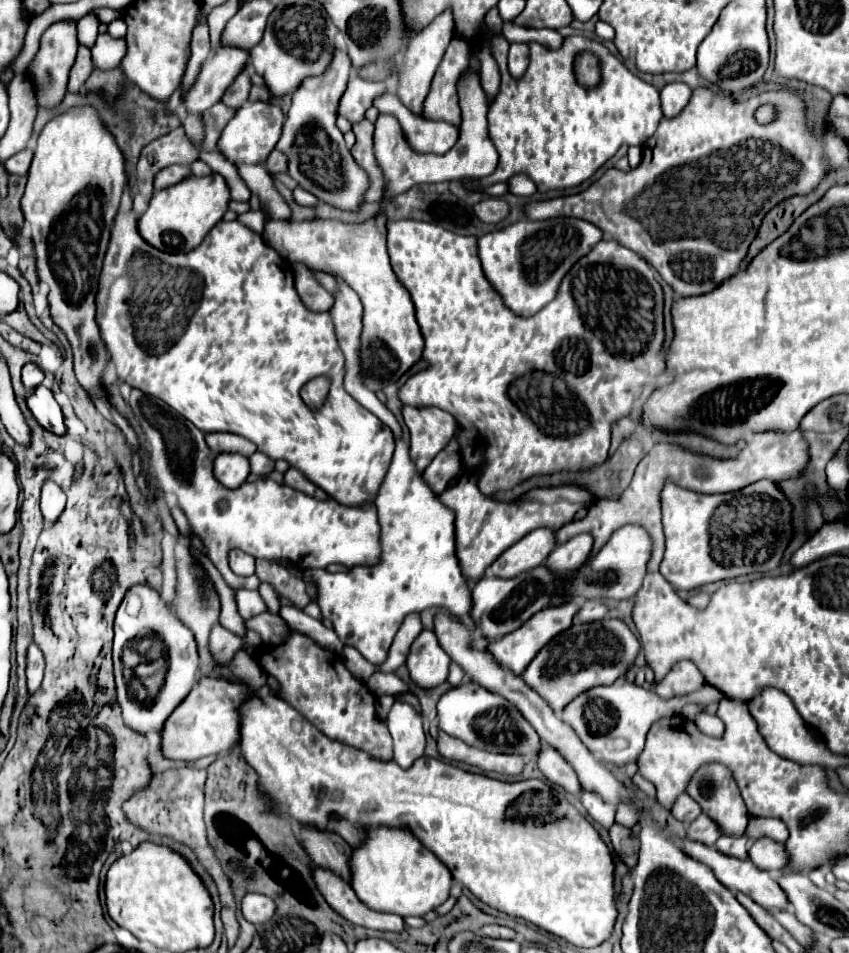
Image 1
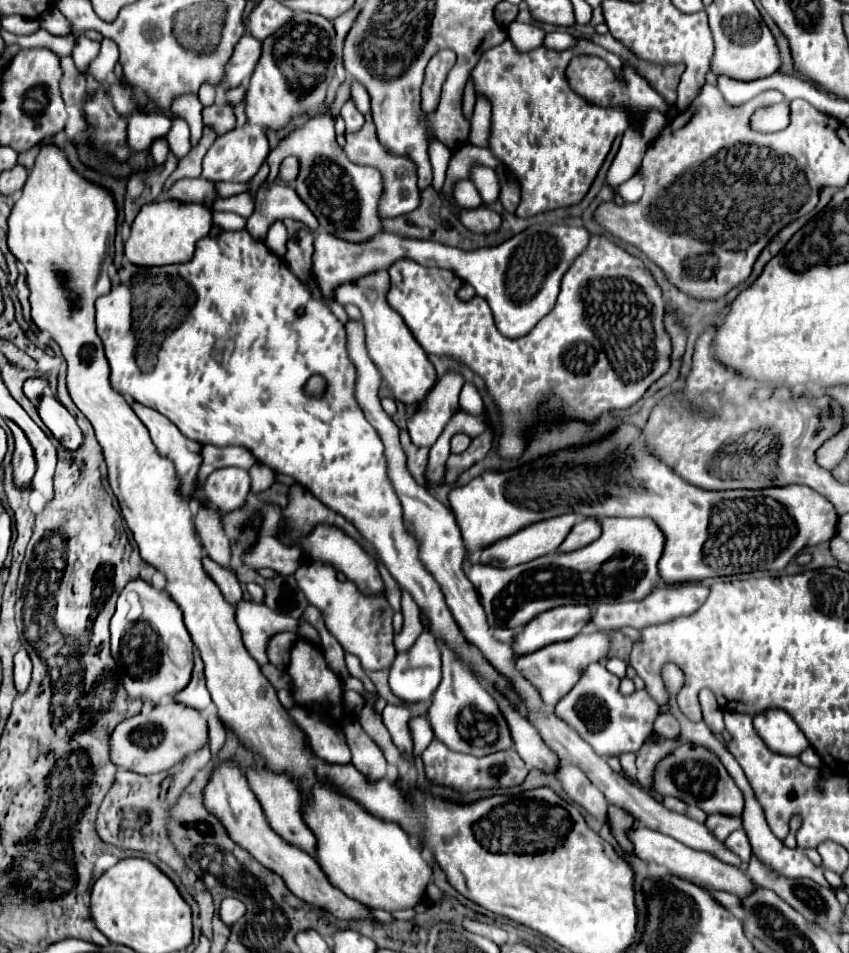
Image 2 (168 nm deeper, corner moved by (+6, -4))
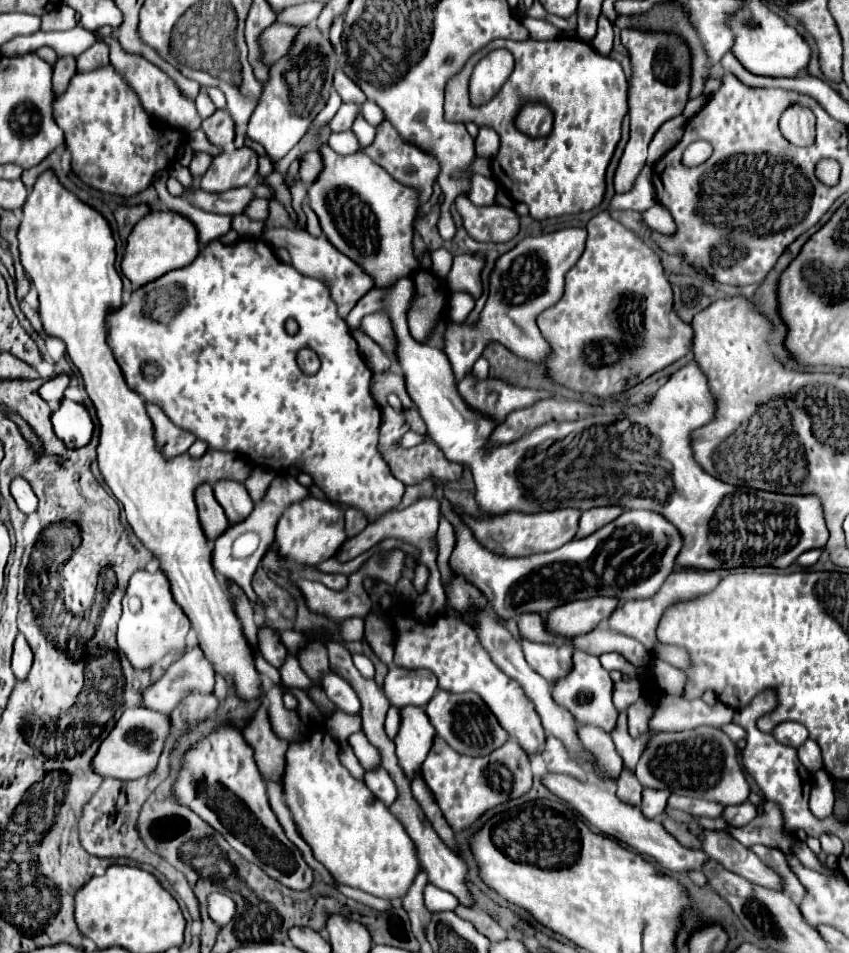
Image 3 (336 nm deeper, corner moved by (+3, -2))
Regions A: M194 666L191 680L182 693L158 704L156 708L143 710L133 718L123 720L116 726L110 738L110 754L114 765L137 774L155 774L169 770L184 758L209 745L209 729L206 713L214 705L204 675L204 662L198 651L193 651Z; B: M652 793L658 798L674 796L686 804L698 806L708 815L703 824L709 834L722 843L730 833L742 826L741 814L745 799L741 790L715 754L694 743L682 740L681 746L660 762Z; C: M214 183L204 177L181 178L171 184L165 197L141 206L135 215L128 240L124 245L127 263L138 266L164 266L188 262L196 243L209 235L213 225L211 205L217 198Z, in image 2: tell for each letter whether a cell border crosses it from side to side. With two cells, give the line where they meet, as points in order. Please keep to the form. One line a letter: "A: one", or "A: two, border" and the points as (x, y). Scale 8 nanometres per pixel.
A: two, border (173, 699), (192, 705), (205, 713)
B: two, border (708, 815), (710, 813), (723, 813), (740, 817)
C: two, border (164, 197), (188, 202), (202, 201), (210, 205)

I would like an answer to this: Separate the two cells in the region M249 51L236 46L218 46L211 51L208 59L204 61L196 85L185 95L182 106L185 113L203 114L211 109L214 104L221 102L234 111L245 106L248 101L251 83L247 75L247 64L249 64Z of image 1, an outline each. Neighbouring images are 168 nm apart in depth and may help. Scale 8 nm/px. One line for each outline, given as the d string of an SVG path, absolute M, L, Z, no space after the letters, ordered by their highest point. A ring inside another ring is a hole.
M218 46L204 61L196 85L185 95L185 113L203 114L220 102L240 72L247 69L249 51L236 46Z
M242 71L240 75L232 81L232 85L227 88L220 102L226 105L226 107L231 107L236 111L249 102L248 95L251 90L250 87L251 83L247 71Z

